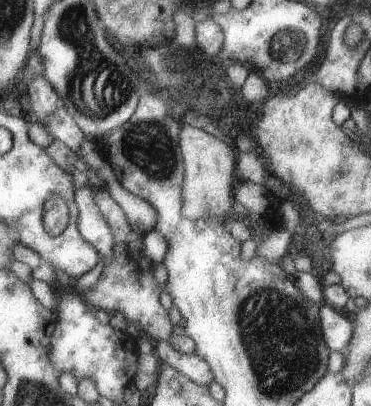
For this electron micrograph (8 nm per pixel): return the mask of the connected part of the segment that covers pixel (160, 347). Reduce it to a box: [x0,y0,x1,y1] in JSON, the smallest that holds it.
[153,341,215,386]

